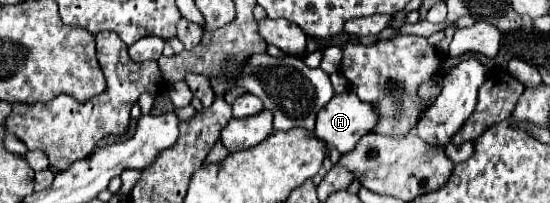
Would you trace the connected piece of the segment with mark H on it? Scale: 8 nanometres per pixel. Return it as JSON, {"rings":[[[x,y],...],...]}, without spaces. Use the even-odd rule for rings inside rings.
{"rings":[[[344,91],[318,111],[314,135],[320,141],[324,141],[330,149],[338,149],[340,153],[348,153],[348,149],[354,149],[354,145],[360,141],[360,137],[364,137],[366,133],[370,133],[376,127],[376,121],[378,121],[378,115],[370,103],[360,101],[354,91]]]}

